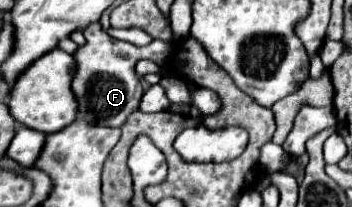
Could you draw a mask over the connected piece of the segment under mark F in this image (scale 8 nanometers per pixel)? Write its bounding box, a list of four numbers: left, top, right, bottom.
[74,23,174,127]

